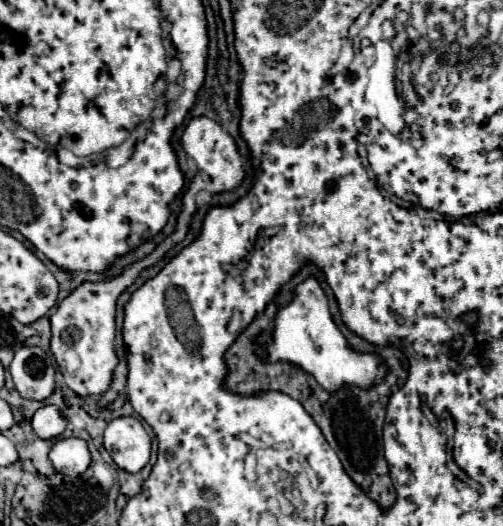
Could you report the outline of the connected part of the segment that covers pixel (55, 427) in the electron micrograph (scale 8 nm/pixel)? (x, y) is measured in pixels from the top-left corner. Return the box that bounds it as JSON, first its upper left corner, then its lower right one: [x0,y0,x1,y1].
[33,406,67,440]

